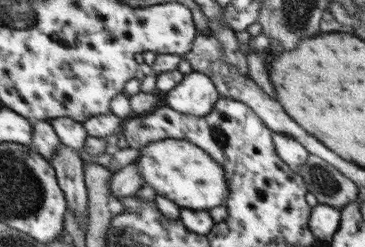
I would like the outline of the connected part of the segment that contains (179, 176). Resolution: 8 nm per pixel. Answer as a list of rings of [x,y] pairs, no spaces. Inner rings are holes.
[[[172,138],[150,142],[140,150],[141,154],[135,160],[138,176],[144,186],[156,191],[156,196],[166,197],[181,208],[202,211],[225,204],[226,198],[230,197],[222,165],[218,165],[218,161],[193,142]]]

